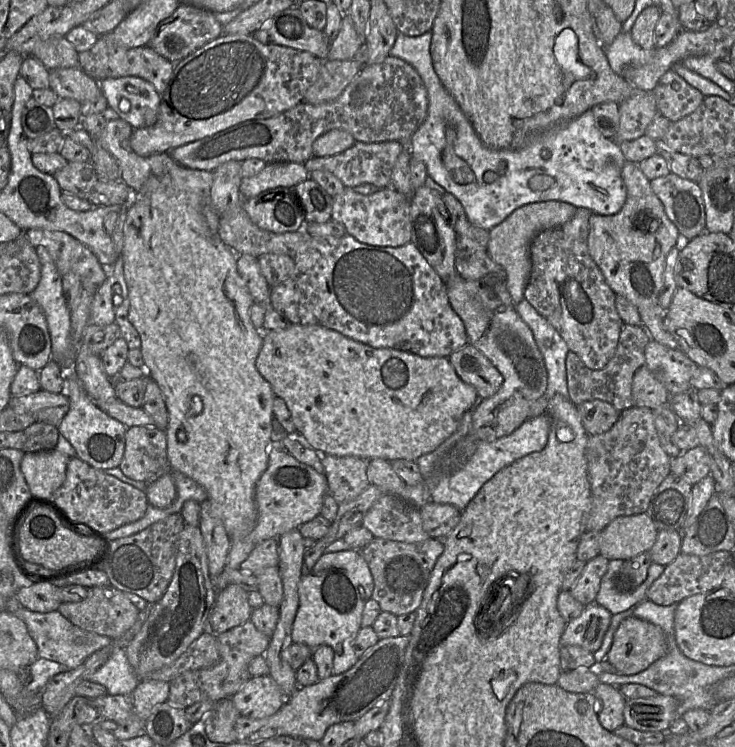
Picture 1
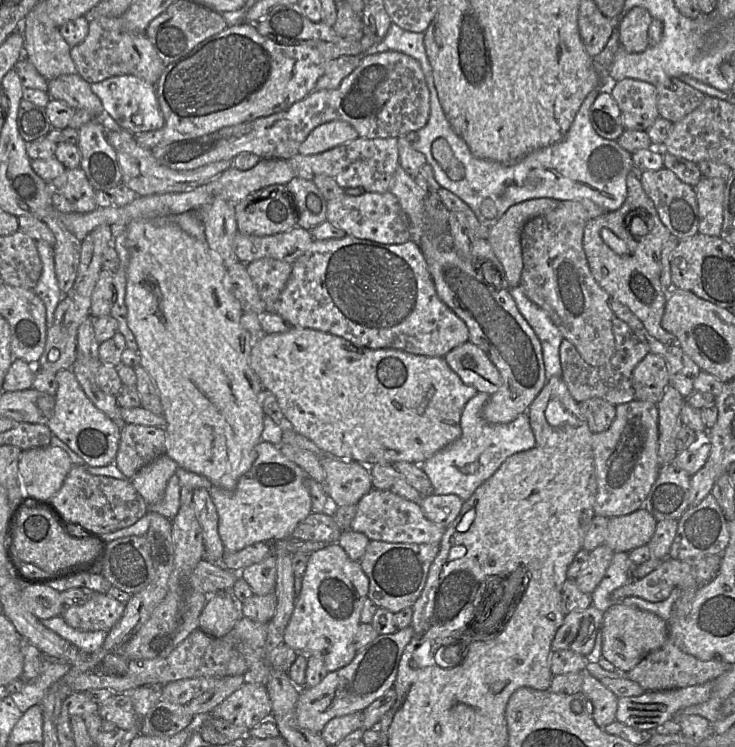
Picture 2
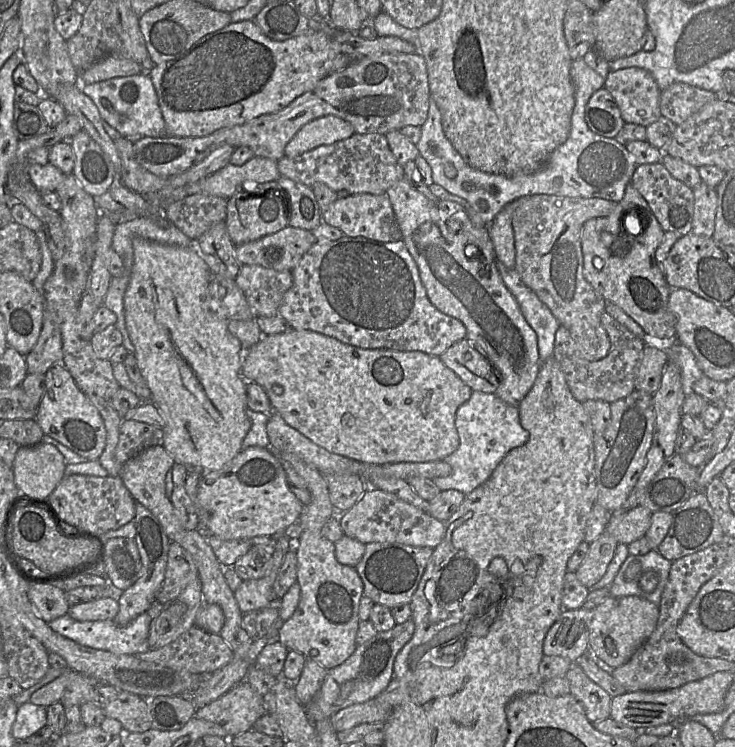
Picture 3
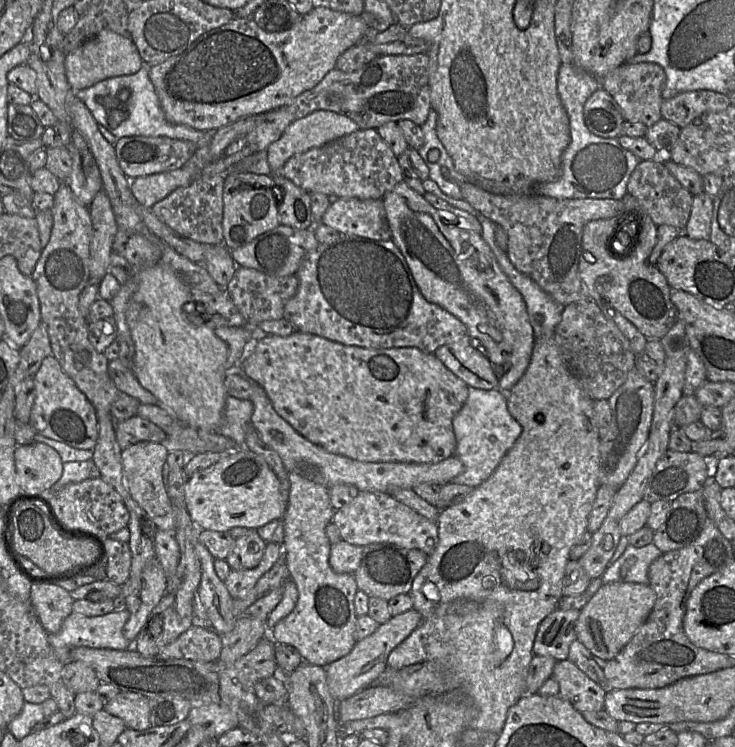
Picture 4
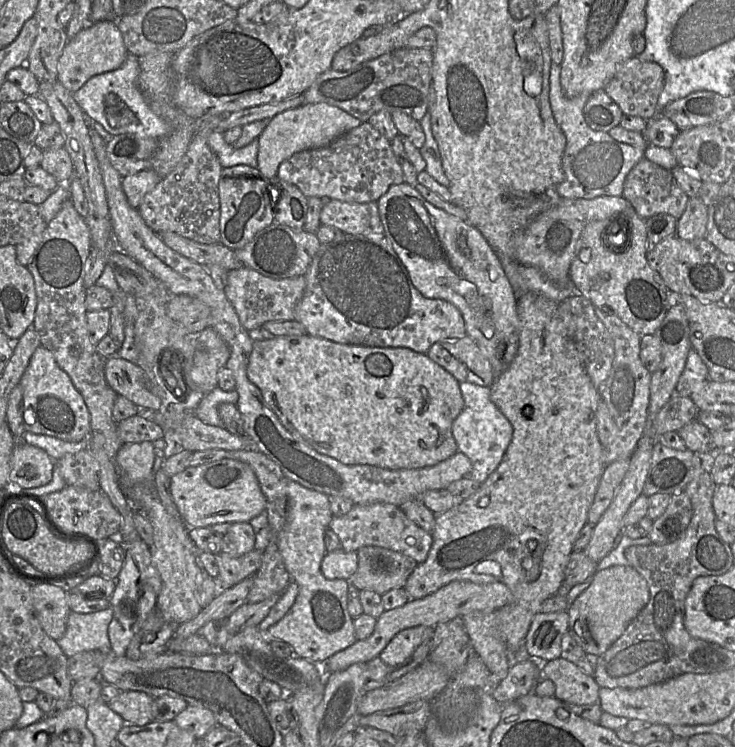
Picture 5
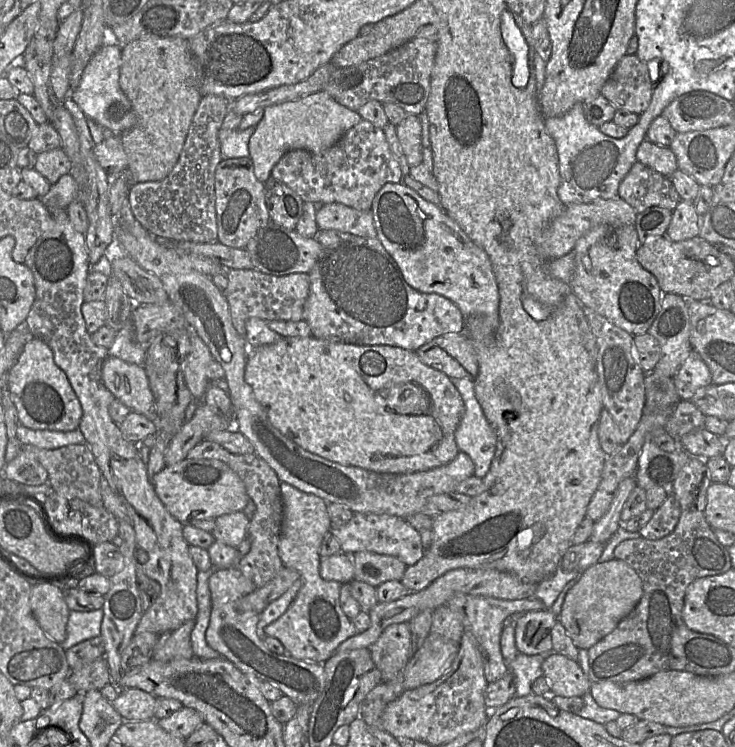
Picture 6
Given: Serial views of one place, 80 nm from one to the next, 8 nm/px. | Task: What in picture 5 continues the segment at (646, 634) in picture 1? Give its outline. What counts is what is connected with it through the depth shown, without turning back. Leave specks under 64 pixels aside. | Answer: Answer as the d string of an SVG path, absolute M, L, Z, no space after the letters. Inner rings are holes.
M614 565L597 570L589 586L569 604L568 633L588 655L599 656L624 633L648 601L646 580L630 565Z

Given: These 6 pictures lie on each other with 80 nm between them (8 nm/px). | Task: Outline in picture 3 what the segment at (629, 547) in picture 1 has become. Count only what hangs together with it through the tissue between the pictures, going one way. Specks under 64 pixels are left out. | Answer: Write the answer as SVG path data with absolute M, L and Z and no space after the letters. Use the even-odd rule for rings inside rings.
M643 505L612 513L606 531L619 544L628 545L646 535L651 524L651 514Z

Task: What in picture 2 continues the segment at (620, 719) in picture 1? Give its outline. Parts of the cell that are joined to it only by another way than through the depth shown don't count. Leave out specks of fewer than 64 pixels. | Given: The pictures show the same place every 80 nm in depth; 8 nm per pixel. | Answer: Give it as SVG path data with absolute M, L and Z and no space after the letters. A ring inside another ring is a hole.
M586 671L573 673L583 674L581 692L592 703L592 716L595 723L604 729L607 725L616 721L618 697L590 673Z

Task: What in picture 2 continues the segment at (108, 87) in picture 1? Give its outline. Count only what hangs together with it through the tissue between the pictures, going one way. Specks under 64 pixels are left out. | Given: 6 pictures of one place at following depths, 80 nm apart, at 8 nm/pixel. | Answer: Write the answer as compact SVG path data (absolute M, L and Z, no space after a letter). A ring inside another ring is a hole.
M135 75L113 76L100 82L91 83L91 90L96 94L106 111L120 129L130 131L133 135L159 130L164 126L155 85Z

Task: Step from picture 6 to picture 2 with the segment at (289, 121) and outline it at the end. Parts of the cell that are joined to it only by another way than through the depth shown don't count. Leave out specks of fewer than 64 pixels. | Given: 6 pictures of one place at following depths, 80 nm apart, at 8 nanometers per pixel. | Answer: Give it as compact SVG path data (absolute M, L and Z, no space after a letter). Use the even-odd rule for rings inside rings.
M334 120L319 125L299 147L300 155L313 155L325 152L347 142L353 141L359 135L347 122Z

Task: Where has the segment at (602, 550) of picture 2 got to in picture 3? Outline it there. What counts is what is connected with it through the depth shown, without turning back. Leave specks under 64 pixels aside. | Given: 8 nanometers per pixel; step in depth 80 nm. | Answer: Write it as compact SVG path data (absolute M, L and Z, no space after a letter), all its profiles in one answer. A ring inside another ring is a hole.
M606 530L590 543L588 553L576 571L578 580L589 590L604 576L618 542Z

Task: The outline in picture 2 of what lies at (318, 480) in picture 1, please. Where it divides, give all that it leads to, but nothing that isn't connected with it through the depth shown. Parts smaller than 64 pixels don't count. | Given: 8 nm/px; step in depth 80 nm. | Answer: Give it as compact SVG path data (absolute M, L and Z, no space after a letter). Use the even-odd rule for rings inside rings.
M260 441L255 452L252 466L234 489L214 485L208 489L217 509L218 532L226 552L237 552L259 542L288 539L297 525L312 513L305 472L288 460L279 446Z

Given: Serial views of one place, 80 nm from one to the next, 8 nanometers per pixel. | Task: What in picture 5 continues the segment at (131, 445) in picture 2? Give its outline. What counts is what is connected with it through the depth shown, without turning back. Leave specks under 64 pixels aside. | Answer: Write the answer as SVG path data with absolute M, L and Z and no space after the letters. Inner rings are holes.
M136 414L117 423L122 444L157 441L164 437L162 427L143 414Z

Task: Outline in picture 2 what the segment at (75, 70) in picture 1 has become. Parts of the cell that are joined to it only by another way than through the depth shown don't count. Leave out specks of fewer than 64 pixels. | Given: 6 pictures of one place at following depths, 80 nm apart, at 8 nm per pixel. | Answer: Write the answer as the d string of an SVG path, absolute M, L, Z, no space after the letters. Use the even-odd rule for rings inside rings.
M78 73L49 80L47 92L52 99L63 101L74 109L89 111L93 119L104 111L101 100L92 92L90 83Z

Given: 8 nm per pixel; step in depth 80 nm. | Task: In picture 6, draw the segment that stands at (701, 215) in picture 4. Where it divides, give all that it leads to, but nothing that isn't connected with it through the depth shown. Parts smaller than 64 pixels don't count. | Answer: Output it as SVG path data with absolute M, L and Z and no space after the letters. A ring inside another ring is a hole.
M681 200L672 211L672 218L666 237L672 241L683 241L700 233L700 217L694 203Z

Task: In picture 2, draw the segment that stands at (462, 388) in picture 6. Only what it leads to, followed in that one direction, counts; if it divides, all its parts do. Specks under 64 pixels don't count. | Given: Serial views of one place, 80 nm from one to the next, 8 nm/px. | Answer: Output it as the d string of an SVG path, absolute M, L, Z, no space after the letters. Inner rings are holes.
M477 391L462 410L460 437L420 464L432 484L433 494L455 494L466 501L509 456L535 446L527 413L507 424L491 424L482 418L481 411L489 397L487 393Z

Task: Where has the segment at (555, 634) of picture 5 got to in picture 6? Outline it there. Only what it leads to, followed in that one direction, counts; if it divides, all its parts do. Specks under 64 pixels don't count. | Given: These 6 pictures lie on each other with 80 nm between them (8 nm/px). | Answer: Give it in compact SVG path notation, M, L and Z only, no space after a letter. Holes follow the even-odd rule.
M550 610L530 611L517 617L514 636L517 650L525 655L554 652L551 629L558 621Z

